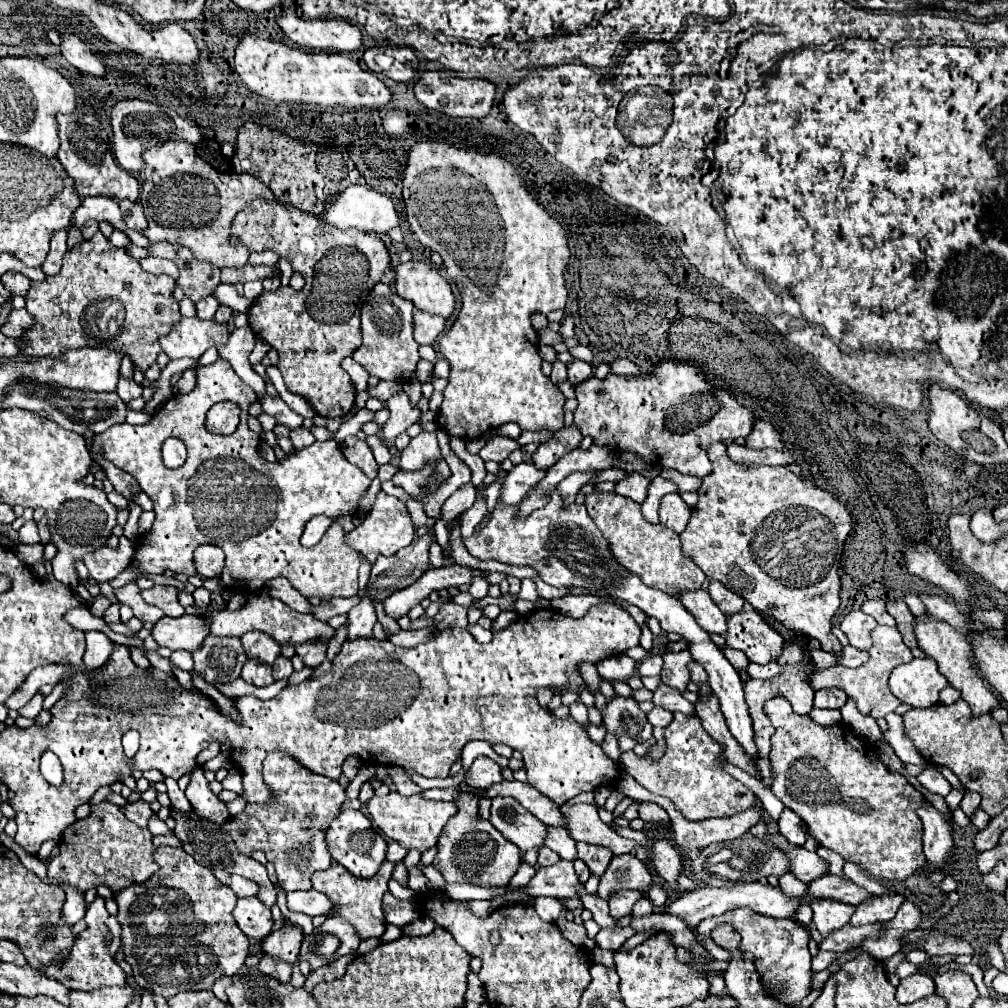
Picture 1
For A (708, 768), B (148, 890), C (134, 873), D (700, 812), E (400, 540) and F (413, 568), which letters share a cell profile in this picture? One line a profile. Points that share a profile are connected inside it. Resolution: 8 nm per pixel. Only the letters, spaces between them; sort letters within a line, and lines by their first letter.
A D
B
C
E
F

